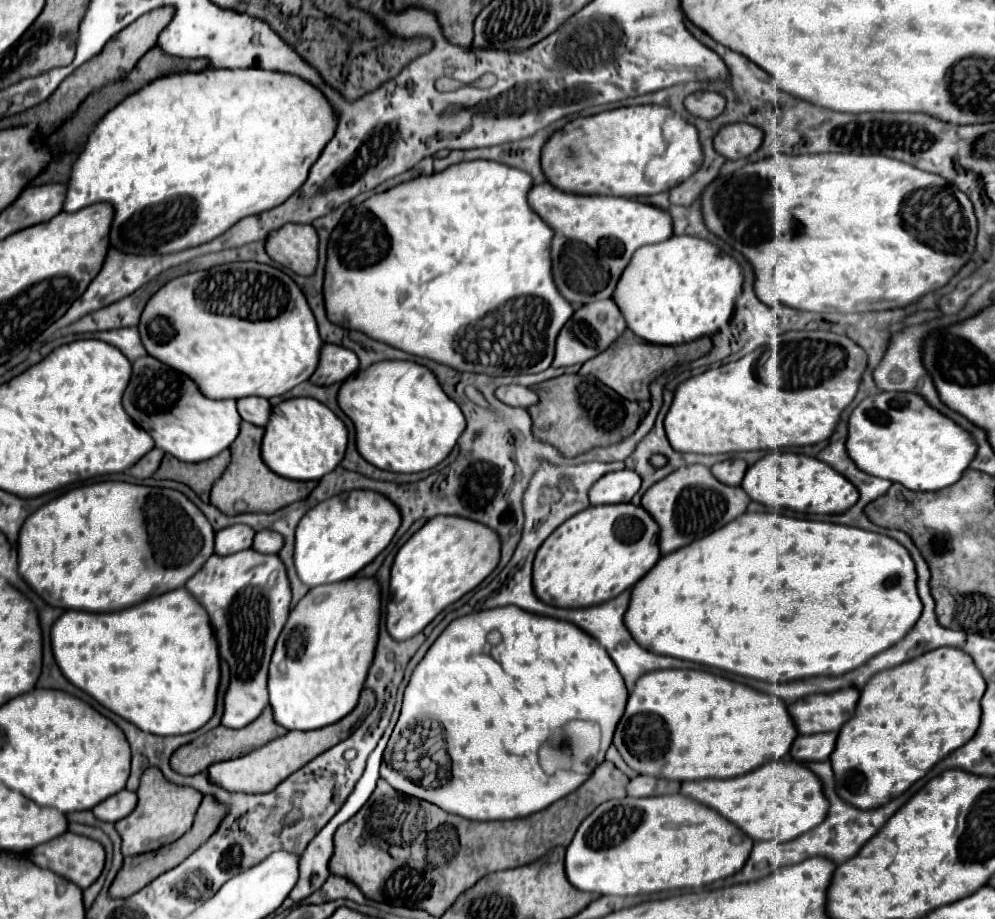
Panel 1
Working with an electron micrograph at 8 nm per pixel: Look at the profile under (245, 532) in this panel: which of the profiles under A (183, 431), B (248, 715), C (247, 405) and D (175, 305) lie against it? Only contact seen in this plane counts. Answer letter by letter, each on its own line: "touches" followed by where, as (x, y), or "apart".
A: apart
B: touches (233, 553)
C: apart
D: apart

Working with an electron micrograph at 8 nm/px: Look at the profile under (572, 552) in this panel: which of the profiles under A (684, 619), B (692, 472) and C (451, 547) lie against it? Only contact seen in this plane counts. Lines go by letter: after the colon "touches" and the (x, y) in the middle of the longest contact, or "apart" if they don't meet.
A: touches (645, 573)
B: touches (657, 526)
C: apart

